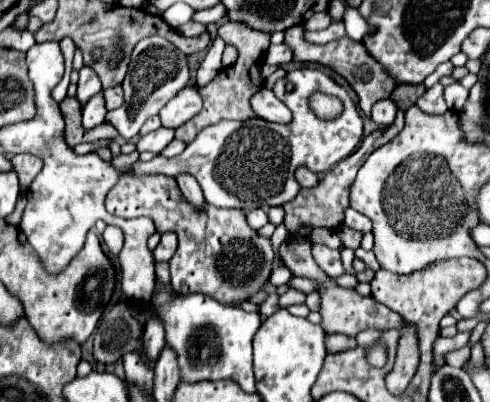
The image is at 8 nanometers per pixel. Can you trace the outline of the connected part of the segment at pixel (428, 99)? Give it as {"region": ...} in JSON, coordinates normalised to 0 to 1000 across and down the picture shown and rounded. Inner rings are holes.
{"region":[[[886,209],[849,249],[849,259],[857,264],[857,274],[869,274],[873,284],[906,284],[914,274],[906,254],[906,214]]]}

